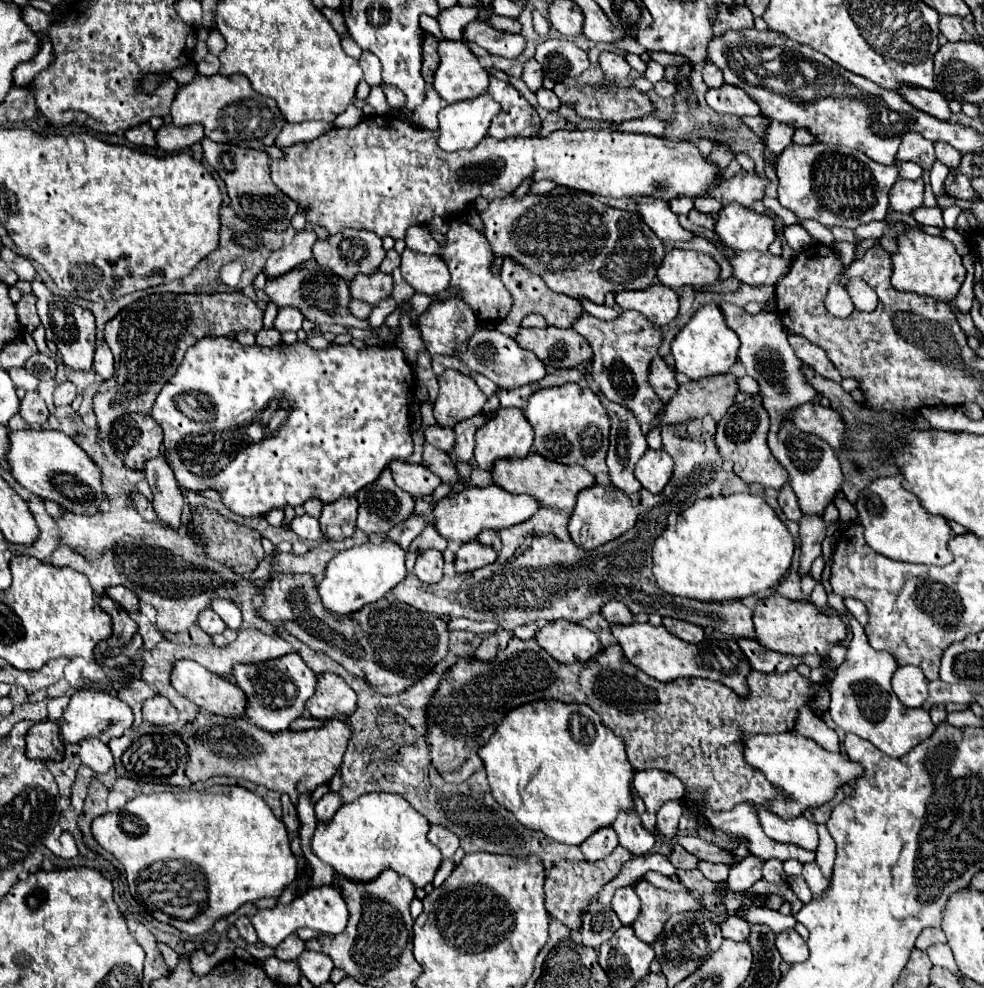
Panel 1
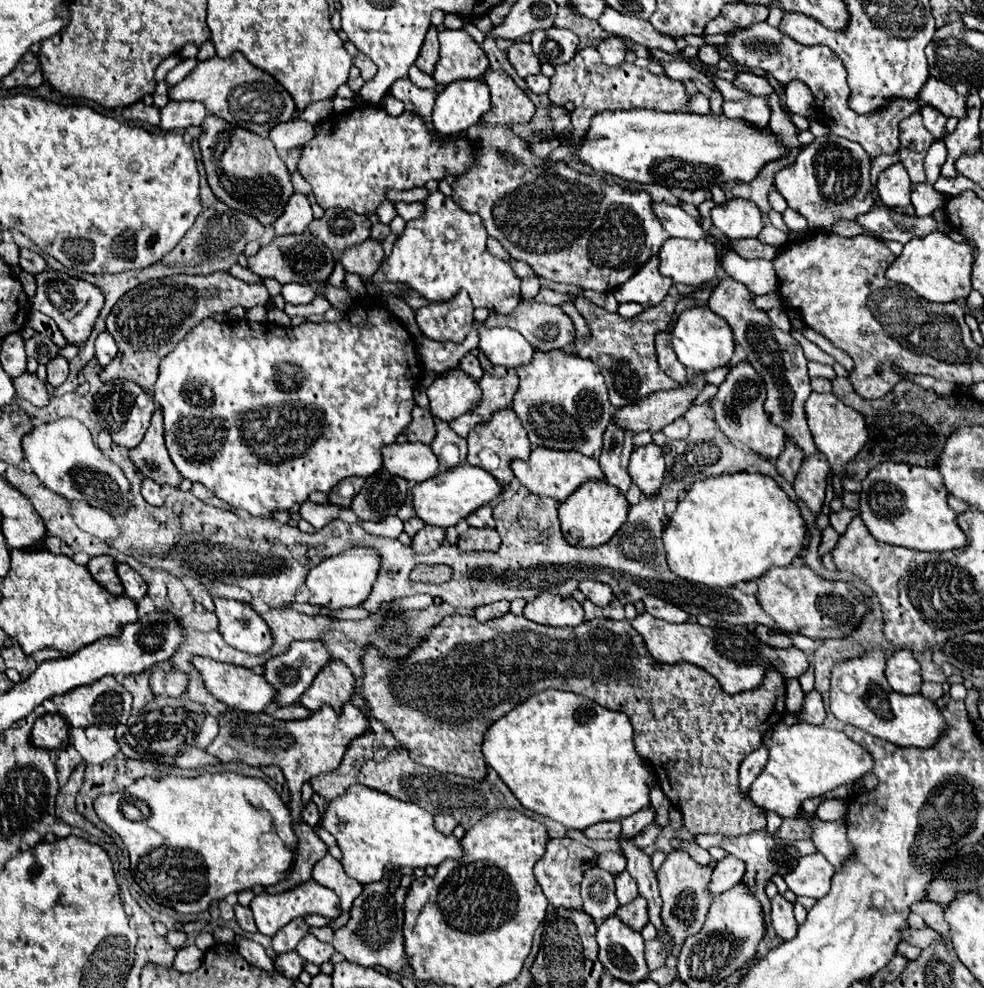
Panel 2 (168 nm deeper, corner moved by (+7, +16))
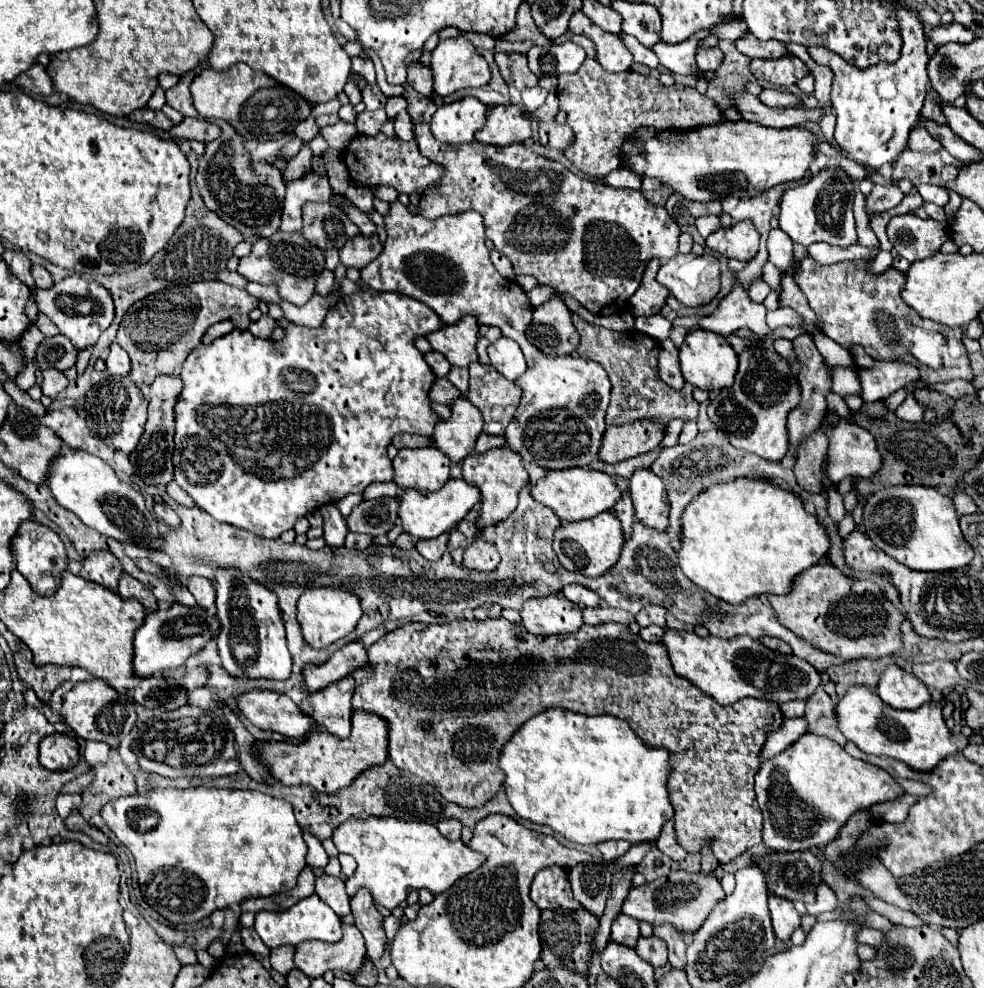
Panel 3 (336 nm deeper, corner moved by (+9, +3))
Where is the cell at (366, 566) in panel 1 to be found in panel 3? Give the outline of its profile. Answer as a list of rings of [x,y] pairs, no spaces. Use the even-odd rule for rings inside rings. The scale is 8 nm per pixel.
[[[313,587],[307,589],[297,603],[297,621],[301,625],[301,633],[307,645],[311,645],[313,649],[323,649],[333,645],[335,641],[343,639],[345,635],[349,635],[357,623],[361,619],[361,605],[359,599],[343,589],[337,587]]]

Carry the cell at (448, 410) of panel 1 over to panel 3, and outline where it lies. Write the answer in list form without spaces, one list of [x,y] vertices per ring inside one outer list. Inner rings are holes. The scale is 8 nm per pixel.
[[[459,397],[451,405],[451,419],[435,425],[433,441],[451,459],[451,463],[461,463],[465,457],[475,453],[473,447],[481,431],[483,417],[479,409],[469,399]]]

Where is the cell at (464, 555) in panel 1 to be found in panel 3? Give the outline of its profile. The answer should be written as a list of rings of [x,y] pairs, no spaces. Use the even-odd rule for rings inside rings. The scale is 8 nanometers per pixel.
[[[477,537],[463,555],[463,567],[471,571],[493,571],[499,565],[499,553],[495,545],[487,543],[483,537]]]

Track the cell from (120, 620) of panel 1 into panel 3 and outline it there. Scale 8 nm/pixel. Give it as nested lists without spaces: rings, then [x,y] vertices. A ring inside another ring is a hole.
[[[103,551],[89,553],[83,559],[83,567],[79,571],[83,579],[99,583],[111,591],[117,591],[117,581],[121,573],[123,573],[123,565],[119,563],[119,559],[113,553],[103,553]]]

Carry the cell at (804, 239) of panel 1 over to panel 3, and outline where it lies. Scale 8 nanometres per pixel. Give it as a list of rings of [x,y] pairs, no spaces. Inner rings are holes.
[[[771,229],[767,237],[769,261],[781,269],[793,263],[793,241],[781,229]]]

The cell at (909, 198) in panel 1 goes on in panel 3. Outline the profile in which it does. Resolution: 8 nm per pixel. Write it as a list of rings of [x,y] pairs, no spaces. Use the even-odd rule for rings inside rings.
[[[873,185],[873,191],[865,197],[865,213],[885,213],[903,201],[903,193],[897,185]]]

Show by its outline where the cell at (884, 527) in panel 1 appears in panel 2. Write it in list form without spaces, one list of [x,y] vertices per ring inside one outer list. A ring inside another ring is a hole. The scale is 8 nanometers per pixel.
[[[885,462],[873,468],[869,476],[863,480],[863,492],[861,496],[861,518],[879,542],[905,546],[913,550],[927,550],[927,552],[941,552],[941,550],[955,550],[965,544],[965,534],[959,530],[955,518],[957,514],[947,506],[947,492],[941,482],[941,476],[935,468],[923,468],[923,466],[911,466],[911,464],[899,464],[899,462]]]

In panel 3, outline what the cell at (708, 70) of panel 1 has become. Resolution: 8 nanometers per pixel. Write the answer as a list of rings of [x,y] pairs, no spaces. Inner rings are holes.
[[[699,47],[697,49],[697,67],[703,69],[703,71],[715,71],[721,63],[723,63],[723,51],[719,47],[711,47],[711,49],[705,49],[705,47]]]

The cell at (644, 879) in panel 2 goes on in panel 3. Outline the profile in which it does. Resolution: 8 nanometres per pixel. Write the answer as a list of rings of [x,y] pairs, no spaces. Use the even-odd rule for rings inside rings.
[[[657,925],[653,927],[653,933],[661,939],[665,939],[667,947],[669,947],[669,963],[675,967],[675,969],[685,969],[687,965],[687,957],[685,957],[685,941],[681,937],[681,933],[677,933],[671,925]]]

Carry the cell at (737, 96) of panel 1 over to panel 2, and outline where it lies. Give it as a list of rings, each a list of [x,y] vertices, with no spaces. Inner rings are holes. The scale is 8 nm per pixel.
[[[739,72],[733,80],[733,86],[747,92],[747,94],[753,94],[753,96],[767,96],[767,94],[773,94],[773,88],[771,84],[761,78],[761,76],[755,76],[753,72]]]

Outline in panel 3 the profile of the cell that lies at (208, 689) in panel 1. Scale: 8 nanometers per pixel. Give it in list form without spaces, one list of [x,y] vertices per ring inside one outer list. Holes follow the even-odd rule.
[[[251,691],[237,697],[241,713],[259,729],[277,731],[285,737],[309,735],[315,721],[305,715],[287,695],[273,691]]]

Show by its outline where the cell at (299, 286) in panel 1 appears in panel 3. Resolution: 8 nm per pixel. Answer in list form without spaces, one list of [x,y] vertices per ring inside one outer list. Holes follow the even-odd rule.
[[[275,231],[271,237],[261,237],[259,241],[255,241],[251,253],[239,259],[237,273],[241,273],[247,281],[259,285],[275,285],[281,299],[287,299],[295,305],[305,305],[315,291],[315,281],[323,267],[325,259],[321,249],[307,243],[301,233]]]

